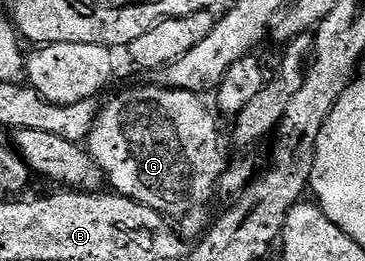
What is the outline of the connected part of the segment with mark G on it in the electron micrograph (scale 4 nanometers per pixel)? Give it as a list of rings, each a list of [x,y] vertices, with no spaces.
[[[147,83],[146,88],[130,88],[126,92],[127,100],[121,104],[120,101],[114,100],[110,105],[101,109],[98,121],[95,122],[94,128],[88,137],[88,151],[90,157],[94,159],[100,166],[103,177],[110,180],[109,187],[113,189],[119,196],[127,196],[136,202],[140,202],[144,206],[148,206],[152,210],[162,213],[167,218],[175,218],[174,216],[182,216],[185,212],[190,212],[193,208],[198,208],[201,204],[206,204],[214,196],[214,191],[219,191],[222,182],[222,173],[225,172],[228,163],[228,156],[222,153],[222,136],[218,133],[219,117],[205,104],[201,95],[192,92],[181,92],[180,90],[168,90],[167,88],[159,88],[158,85]]]

